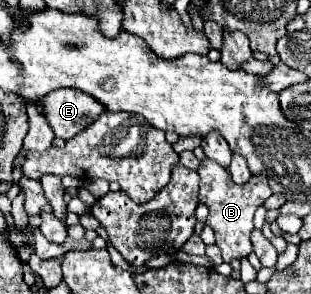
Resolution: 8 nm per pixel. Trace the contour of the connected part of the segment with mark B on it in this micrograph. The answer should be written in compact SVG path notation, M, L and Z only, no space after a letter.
M202 160L198 174L200 174L200 202L204 202L210 210L206 224L216 232L216 246L222 250L224 262L248 256L252 252L250 232L254 230L252 226L254 212L272 194L266 176L252 176L246 184L238 186L236 182L232 182L226 168L218 166L212 160Z

